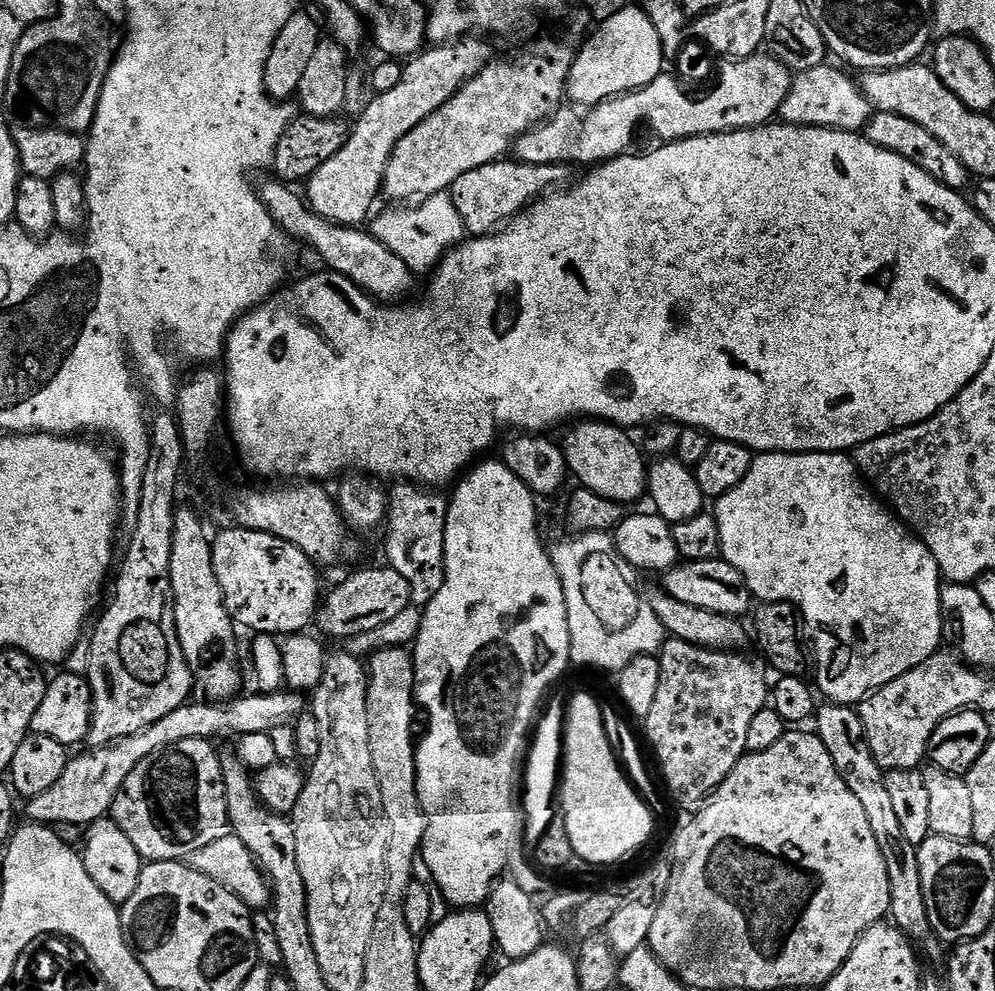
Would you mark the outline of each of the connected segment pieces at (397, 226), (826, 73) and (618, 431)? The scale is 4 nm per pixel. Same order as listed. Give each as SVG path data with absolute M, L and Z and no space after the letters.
M448 192L425 196L415 206L392 206L389 212L379 212L371 217L370 233L416 274L435 269L443 256L466 236L462 218L458 218L458 210L454 210L454 202Z
M825 62L799 73L790 86L790 94L782 102L778 116L786 124L805 124L815 128L837 128L847 132L860 132L868 125L874 111L871 102L855 79L851 80L845 69L831 68Z
M595 418L581 419L572 426L572 433L562 440L562 447L568 471L574 480L576 476L575 483L579 487L589 488L594 494L625 506L631 506L639 496L645 495L648 483L645 453L642 448L640 453L639 446L628 437L631 435L625 429Z

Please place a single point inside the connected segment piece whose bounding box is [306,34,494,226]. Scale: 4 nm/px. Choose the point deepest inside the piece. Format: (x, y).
(344, 190)

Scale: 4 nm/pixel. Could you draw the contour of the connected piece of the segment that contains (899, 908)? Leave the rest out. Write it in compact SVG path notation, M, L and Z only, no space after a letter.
M824 702L814 713L815 724L815 735L819 736L826 746L842 782L850 786L850 794L854 794L854 798L858 798L858 803L862 805L862 810L866 810L870 831L878 841L878 850L882 850L882 858L886 862L886 874L890 874L891 919L905 936L919 945L922 952L924 947L925 957L928 955L934 963L943 965L946 960L945 945L940 937L934 934L934 922L928 917L926 910L926 898L922 894L922 870L918 870L917 845L912 844L910 838L906 838L906 830L902 830L902 825L898 822L890 793L886 791L885 769L880 767L866 742L859 711L847 704Z

